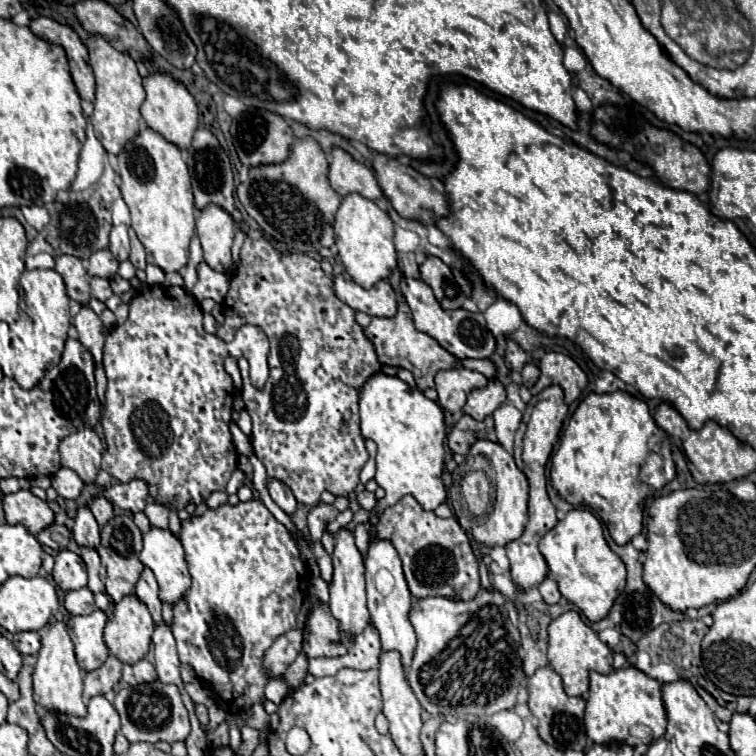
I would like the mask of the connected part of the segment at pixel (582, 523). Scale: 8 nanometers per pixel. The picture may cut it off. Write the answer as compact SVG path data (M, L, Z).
M570 510L540 542L540 552L554 574L562 596L576 604L590 622L606 618L614 600L626 586L626 566L610 550L602 524L588 510Z

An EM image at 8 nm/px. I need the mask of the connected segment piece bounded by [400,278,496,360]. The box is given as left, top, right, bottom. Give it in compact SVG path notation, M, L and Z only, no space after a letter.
M402 278L400 282L400 290L402 290L402 296L406 300L406 304L410 306L412 310L412 316L414 316L414 326L424 332L424 334L430 334L432 338L436 338L450 354L454 354L456 358L464 360L464 358L488 358L494 348L496 348L496 338L494 334L488 330L486 326L486 320L480 312L472 314L468 310L442 310L438 300L434 298L430 286L422 280L414 280L414 278Z

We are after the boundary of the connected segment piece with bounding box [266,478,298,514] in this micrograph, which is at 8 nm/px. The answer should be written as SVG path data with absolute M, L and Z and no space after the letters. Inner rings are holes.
M268 478L268 480L266 480L266 488L268 488L272 500L274 500L286 514L294 514L298 502L296 502L292 490L290 490L284 482L278 482L278 478Z

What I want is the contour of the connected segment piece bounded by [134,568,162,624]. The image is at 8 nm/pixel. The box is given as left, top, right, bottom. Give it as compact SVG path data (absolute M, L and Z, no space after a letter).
M144 568L144 572L140 574L140 580L136 584L134 594L148 606L154 622L158 624L162 620L162 602L158 598L158 584L156 584L154 572L150 568Z

